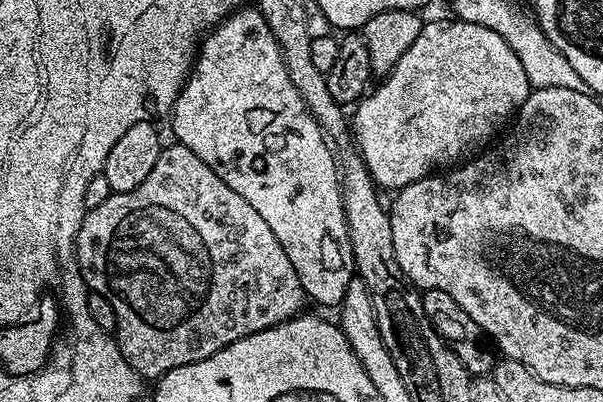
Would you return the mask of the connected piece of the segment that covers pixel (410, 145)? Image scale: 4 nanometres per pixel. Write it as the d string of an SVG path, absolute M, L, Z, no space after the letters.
M458 18L450 19L428 19L423 25L421 34L417 34L416 40L413 41L413 46L409 46L409 50L405 50L405 54L401 54L401 62L397 62L397 66L393 68L391 73L382 77L375 84L373 91L364 96L354 109L354 112L356 112L355 116L353 112L353 140L357 145L357 150L363 155L363 160L367 163L367 169L371 171L371 177L375 179L375 183L380 189L398 190L404 188L407 184L412 184L421 178L432 175L436 170L443 170L448 165L455 166L460 162L472 159L473 154L486 149L496 139L495 131L498 128L504 127L503 129L506 129L512 123L519 107L533 90L529 79L525 76L525 69L521 66L520 59L517 58L517 54L510 48L508 42L501 38L500 34L495 34L491 29L485 29L484 26L473 25Z

